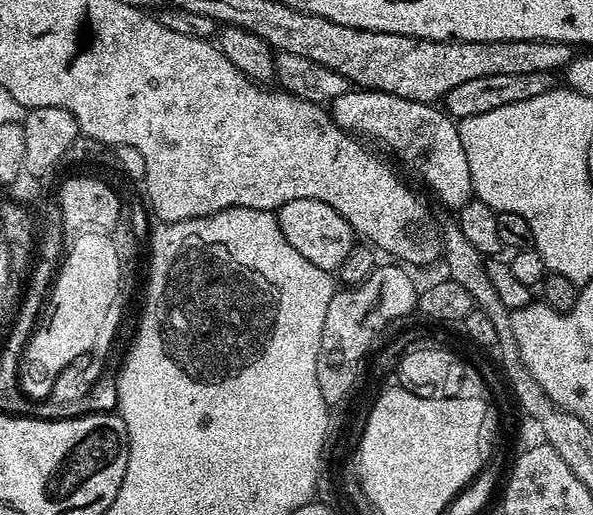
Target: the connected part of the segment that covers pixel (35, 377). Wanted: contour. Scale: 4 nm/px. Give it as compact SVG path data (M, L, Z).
M81 235L70 242L65 256L57 269L57 276L49 289L49 305L51 301L51 314L47 317L47 325L40 324L31 333L26 342L26 348L22 352L18 364L18 383L27 395L32 399L47 399L52 396L56 388L55 380L62 378L63 372L70 367L74 360L83 356L83 349L91 353L91 345L99 341L99 337L111 337L111 329L115 325L95 325L95 317L103 317L103 301L111 301L111 277L120 277L125 273L125 265L122 260L111 261L111 248L116 244L108 235Z

